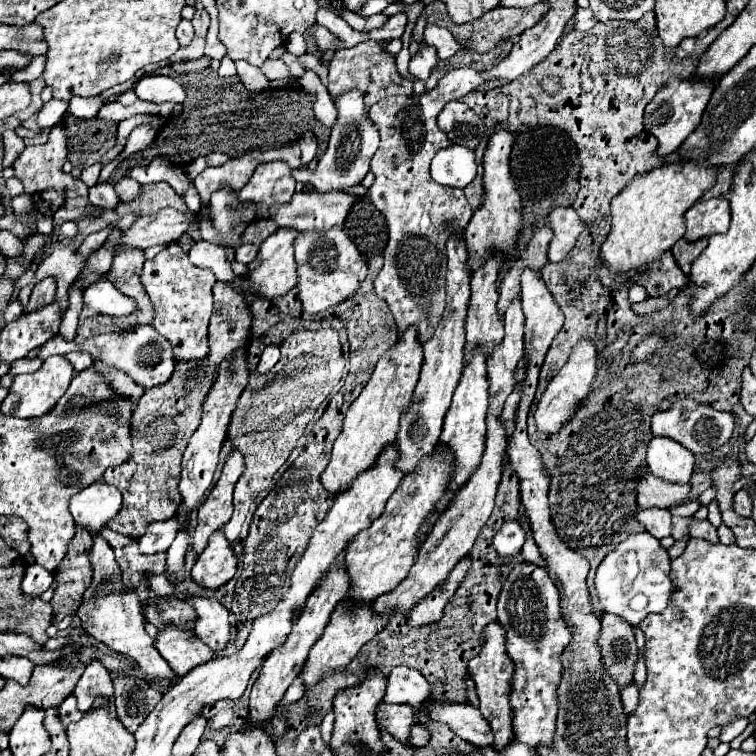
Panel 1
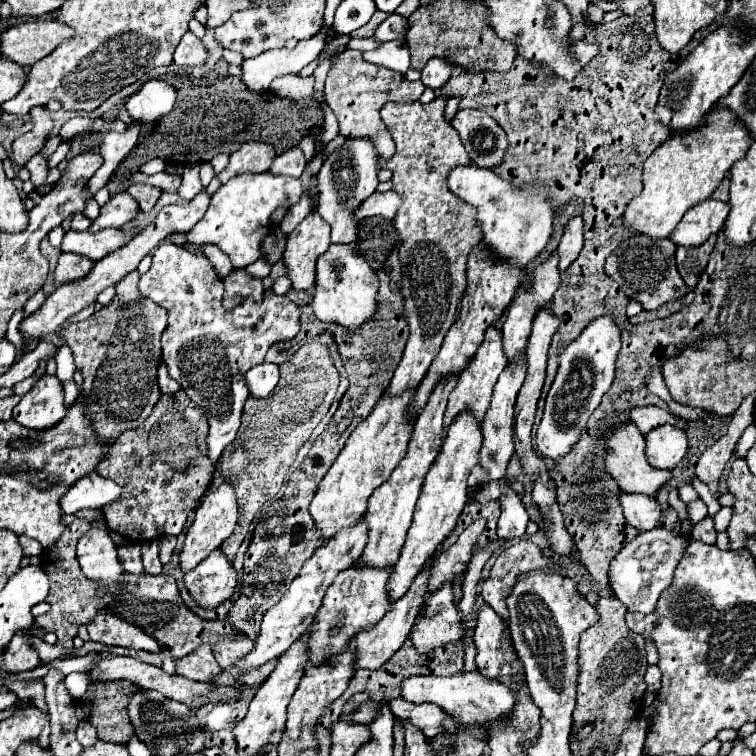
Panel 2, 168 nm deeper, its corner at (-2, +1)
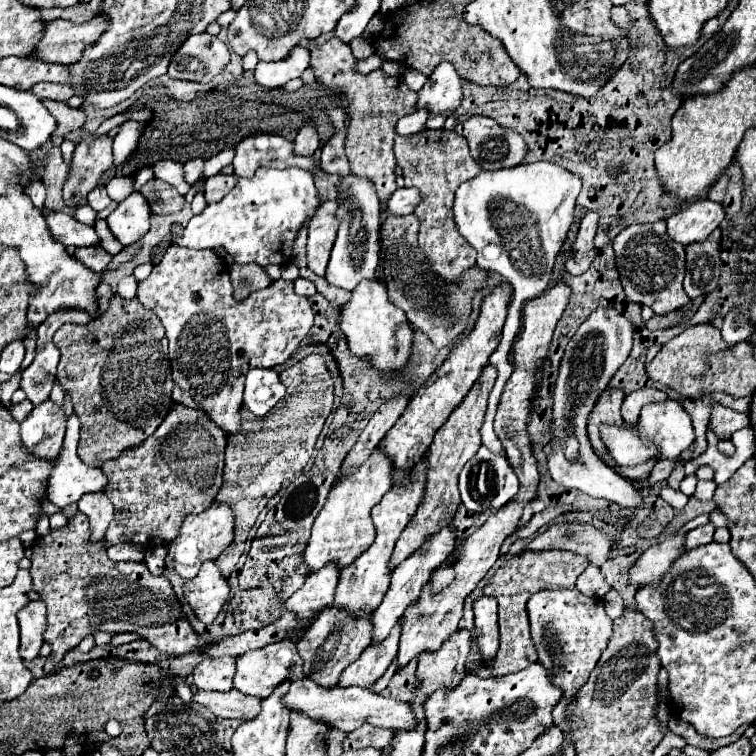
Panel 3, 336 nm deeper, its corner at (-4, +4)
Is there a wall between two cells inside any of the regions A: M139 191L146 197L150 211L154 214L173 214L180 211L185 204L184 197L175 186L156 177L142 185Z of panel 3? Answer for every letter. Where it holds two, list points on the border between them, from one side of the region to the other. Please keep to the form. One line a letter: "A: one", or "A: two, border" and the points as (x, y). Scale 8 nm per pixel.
A: one

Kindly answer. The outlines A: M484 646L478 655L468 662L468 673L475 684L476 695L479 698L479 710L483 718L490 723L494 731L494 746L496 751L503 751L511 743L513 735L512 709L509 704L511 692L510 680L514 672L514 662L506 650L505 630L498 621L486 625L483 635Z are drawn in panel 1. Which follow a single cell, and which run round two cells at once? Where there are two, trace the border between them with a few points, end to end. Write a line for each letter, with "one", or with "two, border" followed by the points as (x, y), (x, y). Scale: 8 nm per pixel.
A: one

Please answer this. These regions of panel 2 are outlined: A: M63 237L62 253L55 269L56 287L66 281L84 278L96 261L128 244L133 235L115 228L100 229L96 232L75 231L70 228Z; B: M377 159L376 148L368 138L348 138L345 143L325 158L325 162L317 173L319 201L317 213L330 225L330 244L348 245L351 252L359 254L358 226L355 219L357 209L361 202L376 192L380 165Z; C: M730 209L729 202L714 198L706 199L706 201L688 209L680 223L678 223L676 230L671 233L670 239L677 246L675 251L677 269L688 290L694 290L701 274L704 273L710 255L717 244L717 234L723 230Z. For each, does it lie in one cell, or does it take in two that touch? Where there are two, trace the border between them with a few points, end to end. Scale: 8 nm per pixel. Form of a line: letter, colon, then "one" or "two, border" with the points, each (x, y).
A: two, border (62, 252), (70, 251), (83, 254), (94, 262)
B: one
C: two, border (716, 234), (713, 233), (705, 241), (695, 246), (677, 246)

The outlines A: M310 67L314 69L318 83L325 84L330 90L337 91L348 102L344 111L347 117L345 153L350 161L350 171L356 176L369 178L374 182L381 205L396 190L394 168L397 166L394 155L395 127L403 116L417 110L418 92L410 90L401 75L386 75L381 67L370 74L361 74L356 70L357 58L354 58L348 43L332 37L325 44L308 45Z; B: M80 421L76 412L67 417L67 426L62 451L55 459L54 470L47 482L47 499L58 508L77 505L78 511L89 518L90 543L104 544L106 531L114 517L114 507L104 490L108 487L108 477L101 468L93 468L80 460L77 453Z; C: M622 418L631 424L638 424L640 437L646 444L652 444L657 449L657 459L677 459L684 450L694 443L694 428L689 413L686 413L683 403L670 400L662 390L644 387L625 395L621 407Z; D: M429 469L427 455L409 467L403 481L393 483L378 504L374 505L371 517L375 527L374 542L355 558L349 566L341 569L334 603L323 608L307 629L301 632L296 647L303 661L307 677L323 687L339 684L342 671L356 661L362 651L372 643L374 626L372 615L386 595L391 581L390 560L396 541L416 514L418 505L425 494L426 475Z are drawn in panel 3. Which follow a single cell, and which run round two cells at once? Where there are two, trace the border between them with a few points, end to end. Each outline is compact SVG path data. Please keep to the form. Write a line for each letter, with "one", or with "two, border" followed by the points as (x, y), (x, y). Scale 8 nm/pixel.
A: one
B: two, border (103, 493), (86, 493), (77, 504)
C: two, border (667, 398), (661, 402), (648, 403), (640, 411), (637, 423)
D: two, border (333, 605), (346, 609), (350, 614), (354, 615), (363, 612), (372, 613)

